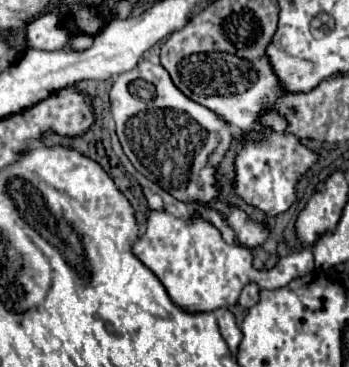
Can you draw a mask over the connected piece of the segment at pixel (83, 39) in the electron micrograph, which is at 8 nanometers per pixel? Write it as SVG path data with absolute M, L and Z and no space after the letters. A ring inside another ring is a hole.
M75 36L65 44L63 50L87 50L91 44L93 44L91 36Z

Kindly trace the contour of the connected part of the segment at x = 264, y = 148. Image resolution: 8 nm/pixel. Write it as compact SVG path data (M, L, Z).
M267 112L261 116L263 124L269 124L273 132L267 132L267 138L259 144L245 144L239 152L235 166L235 192L245 198L245 202L259 206L265 214L277 216L285 212L295 202L295 186L305 170L309 170L319 158L309 148L305 148L293 134L285 132L287 122L283 116L275 112Z

